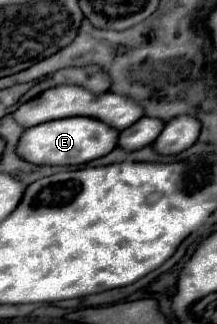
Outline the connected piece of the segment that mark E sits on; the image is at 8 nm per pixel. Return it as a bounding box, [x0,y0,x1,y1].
[16,117,118,165]

